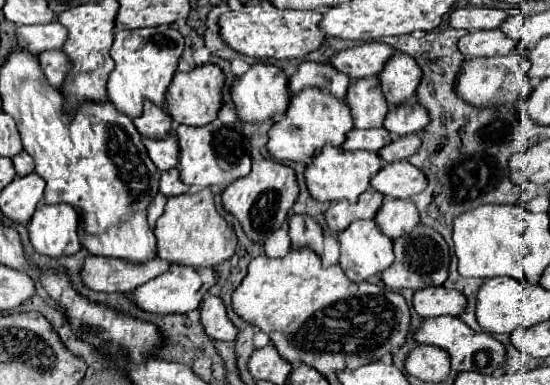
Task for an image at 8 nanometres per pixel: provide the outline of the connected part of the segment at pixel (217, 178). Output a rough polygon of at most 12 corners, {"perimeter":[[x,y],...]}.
{"perimeter":[[238,122],[178,126],[186,186],[226,188],[250,174]]}

